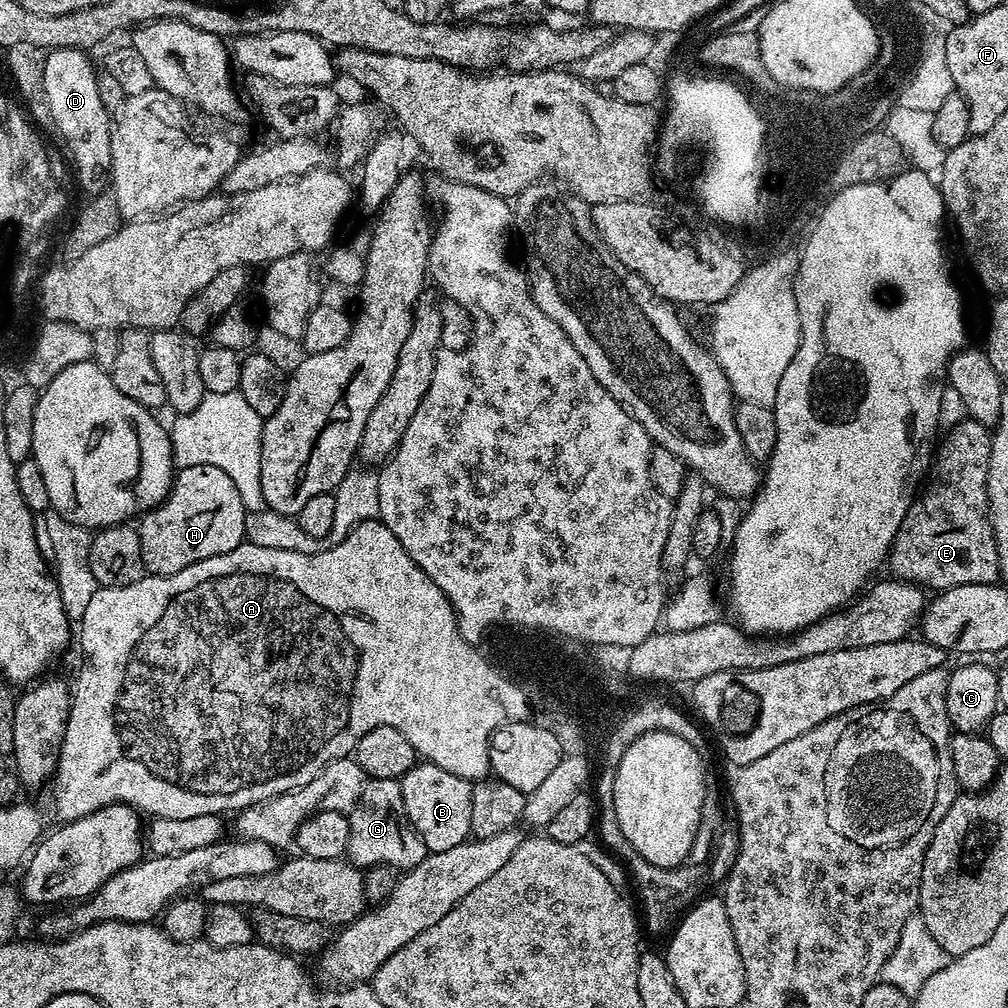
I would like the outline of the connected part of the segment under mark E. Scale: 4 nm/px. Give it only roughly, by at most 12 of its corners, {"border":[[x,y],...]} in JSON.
{"border":[[957,419],[913,499],[891,575],[943,590],[1000,579],[992,432]]}

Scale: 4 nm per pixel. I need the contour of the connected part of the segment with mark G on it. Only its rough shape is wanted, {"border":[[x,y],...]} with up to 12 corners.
{"border":[[399,780],[365,783],[347,813],[347,859],[412,869],[429,850]]}

